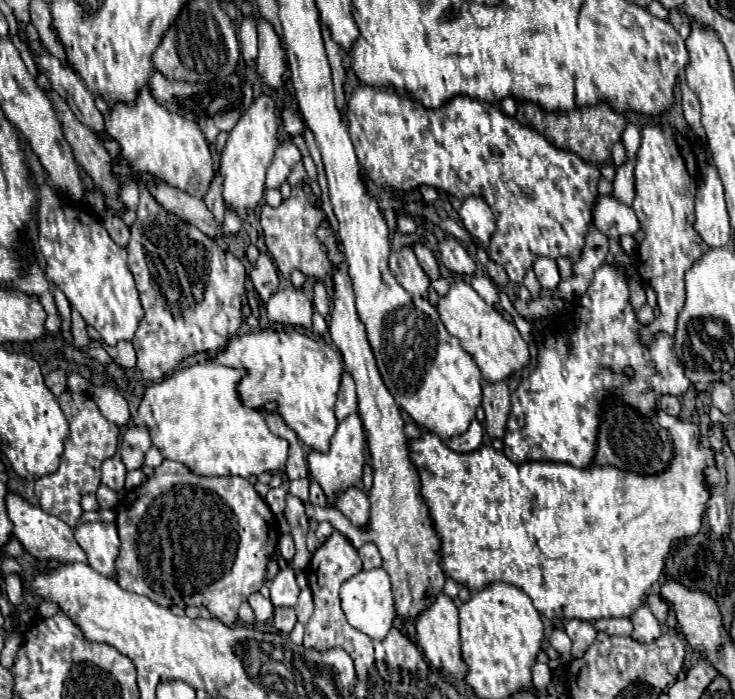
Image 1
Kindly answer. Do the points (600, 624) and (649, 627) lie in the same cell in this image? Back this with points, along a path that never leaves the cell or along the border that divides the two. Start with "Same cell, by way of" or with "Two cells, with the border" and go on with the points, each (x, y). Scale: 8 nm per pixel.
Two cells, with the border (630, 618), (633, 625), (633, 631), (631, 636)

